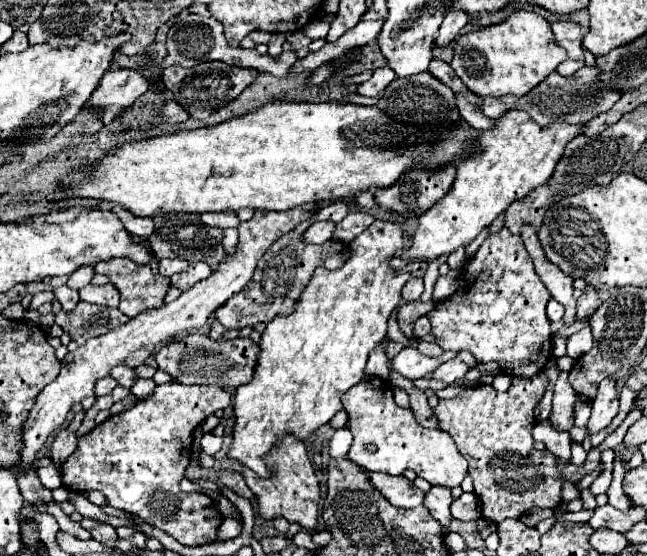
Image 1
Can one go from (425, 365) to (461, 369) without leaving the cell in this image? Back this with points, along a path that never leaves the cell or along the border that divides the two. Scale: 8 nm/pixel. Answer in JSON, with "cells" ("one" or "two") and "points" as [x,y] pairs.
{"cells":"two","points":[[432,374],[434,371],[436,371],[438,367],[440,367],[440,365],[443,365],[444,363],[447,363],[448,361],[457,358]]}

